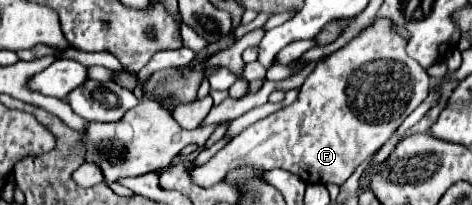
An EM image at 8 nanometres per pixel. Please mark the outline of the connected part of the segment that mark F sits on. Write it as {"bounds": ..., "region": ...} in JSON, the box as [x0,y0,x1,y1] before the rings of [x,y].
{"bounds":[190,18,430,188],"region":[[[386,18],[374,20],[372,26],[368,26],[364,32],[360,32],[354,40],[350,40],[344,48],[330,54],[326,60],[318,62],[316,70],[306,78],[306,82],[300,88],[298,100],[274,114],[270,114],[264,120],[258,120],[250,128],[246,128],[242,134],[232,138],[216,156],[212,156],[204,166],[198,166],[190,172],[194,184],[202,188],[210,188],[224,180],[226,172],[242,166],[252,164],[260,166],[264,170],[282,168],[296,176],[300,176],[308,184],[342,184],[346,178],[356,170],[356,166],[364,160],[368,160],[382,144],[388,142],[388,138],[398,130],[398,126],[406,120],[422,100],[426,100],[430,92],[430,76],[426,70],[414,62],[406,54],[408,40],[404,36],[398,36],[396,24]]]}

